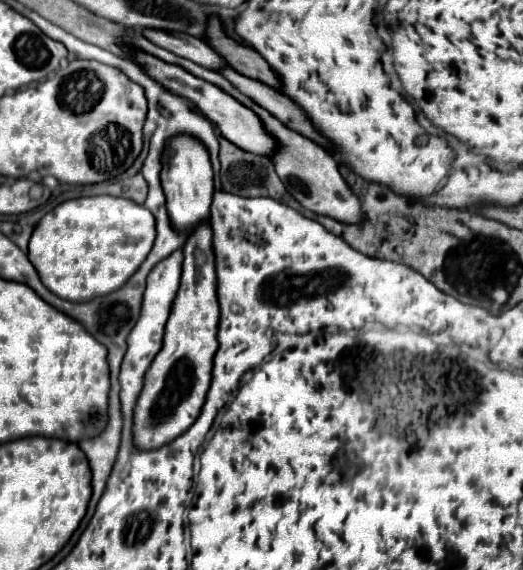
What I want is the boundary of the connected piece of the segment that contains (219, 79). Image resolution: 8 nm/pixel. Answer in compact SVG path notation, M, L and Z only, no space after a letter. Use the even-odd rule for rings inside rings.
M127 28L127 30L133 34L135 44L141 46L143 50L147 50L149 54L161 58L163 62L177 64L177 66L181 66L183 70L187 70L189 74L193 74L193 76L197 76L197 78L201 78L201 80L205 80L205 82L215 84L217 88L225 90L229 96L233 96L235 100L239 100L243 106L253 108L253 112L255 112L257 116L261 116L261 120L265 122L265 128L267 128L267 130L279 140L279 144L281 144L279 152L271 158L273 164L275 164L275 172L279 174L279 178L281 178L281 182L285 184L285 188L289 190L289 194L291 194L303 208L307 208L307 210L311 210L311 212L315 212L315 214L329 216L329 218L333 218L333 220L345 222L345 224L361 224L361 222L365 220L363 210L361 210L361 198L349 188L349 184L347 184L347 182L343 180L343 176L339 174L337 160L333 158L331 152L327 152L325 148L321 148L321 146L315 144L313 140L305 138L303 134L299 134L299 132L295 132L295 130L289 130L281 120L273 118L273 114L269 114L265 108L257 106L251 98L247 98L245 94L241 94L223 74L213 72L213 70L205 70L203 66L197 66L195 62L189 62L189 60L181 58L181 56L175 56L175 54L171 54L171 52L167 52L167 50L155 46L155 44L151 44L147 38L143 38L141 34L137 34L135 30L131 30L131 28Z

